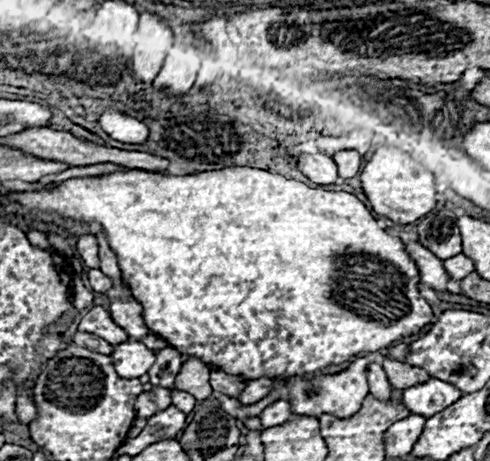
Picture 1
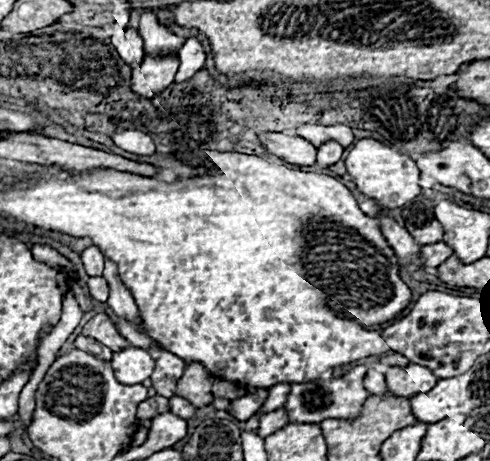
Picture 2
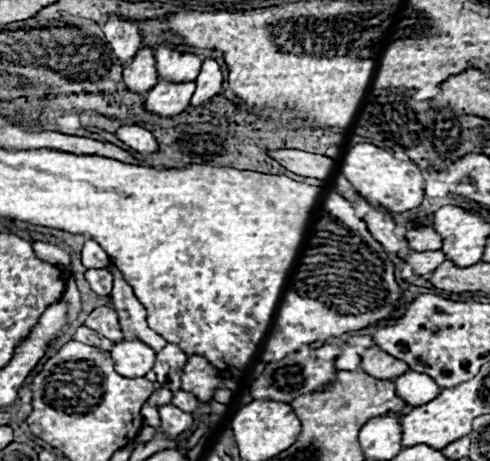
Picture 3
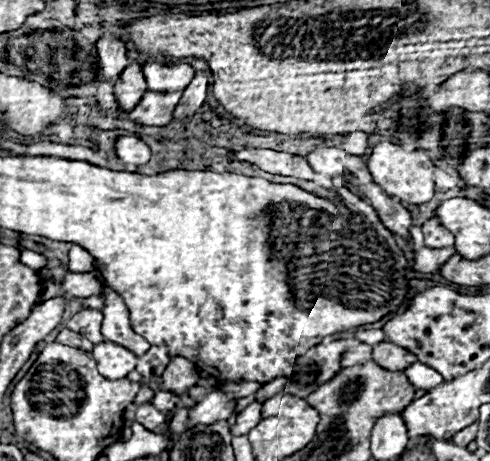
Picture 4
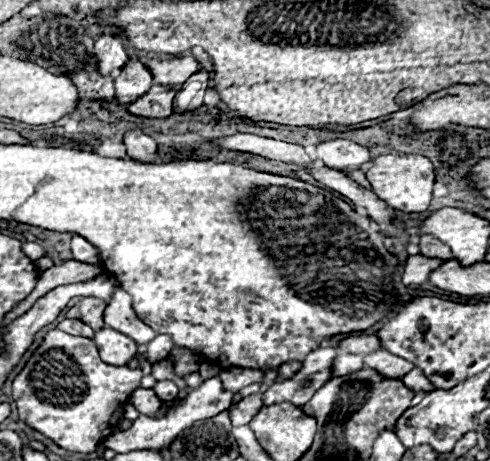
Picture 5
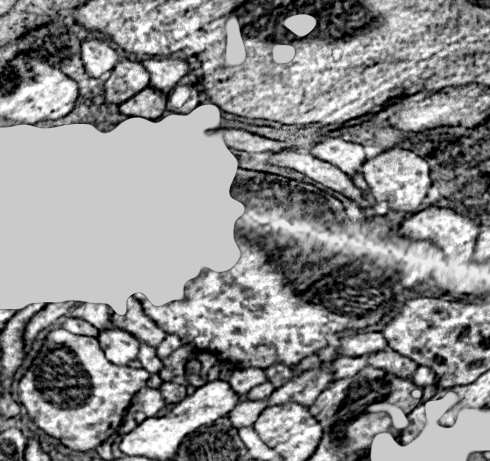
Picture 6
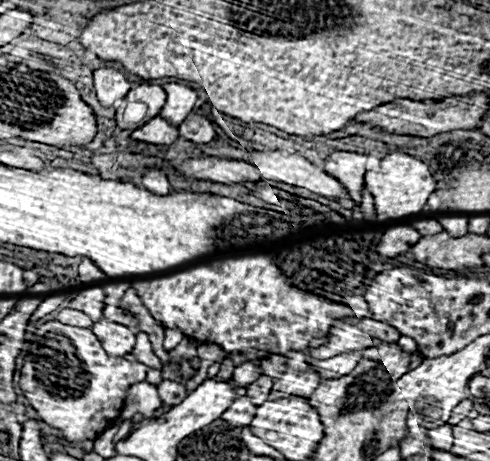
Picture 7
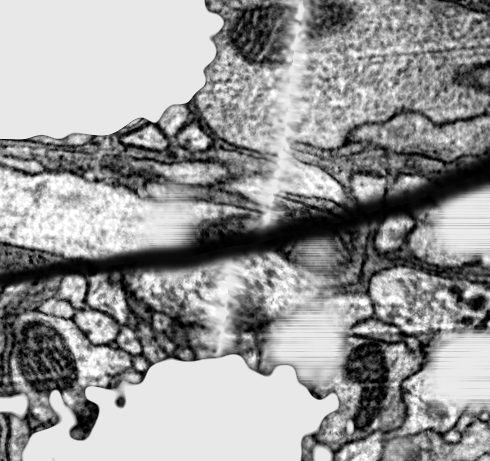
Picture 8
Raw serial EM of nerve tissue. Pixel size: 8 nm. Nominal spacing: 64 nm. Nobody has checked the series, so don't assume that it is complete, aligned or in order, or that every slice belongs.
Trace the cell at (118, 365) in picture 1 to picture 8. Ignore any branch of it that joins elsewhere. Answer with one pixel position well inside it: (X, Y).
(99, 328)

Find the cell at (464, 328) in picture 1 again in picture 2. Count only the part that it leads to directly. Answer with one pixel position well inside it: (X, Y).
(447, 333)

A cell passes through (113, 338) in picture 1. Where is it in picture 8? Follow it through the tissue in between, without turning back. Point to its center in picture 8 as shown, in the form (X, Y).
(74, 287)

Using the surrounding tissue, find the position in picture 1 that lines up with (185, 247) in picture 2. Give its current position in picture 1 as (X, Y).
(183, 237)

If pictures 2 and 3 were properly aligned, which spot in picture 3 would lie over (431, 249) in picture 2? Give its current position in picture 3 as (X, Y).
(429, 255)

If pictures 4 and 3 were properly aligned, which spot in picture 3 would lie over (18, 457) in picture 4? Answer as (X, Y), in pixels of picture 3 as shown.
(32, 452)

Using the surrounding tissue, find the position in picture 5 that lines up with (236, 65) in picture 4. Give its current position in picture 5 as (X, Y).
(239, 55)

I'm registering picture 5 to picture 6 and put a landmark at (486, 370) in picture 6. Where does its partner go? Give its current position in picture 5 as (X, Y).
(479, 367)

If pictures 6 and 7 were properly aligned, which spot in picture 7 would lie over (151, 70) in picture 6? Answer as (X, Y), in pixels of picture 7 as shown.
(166, 94)

